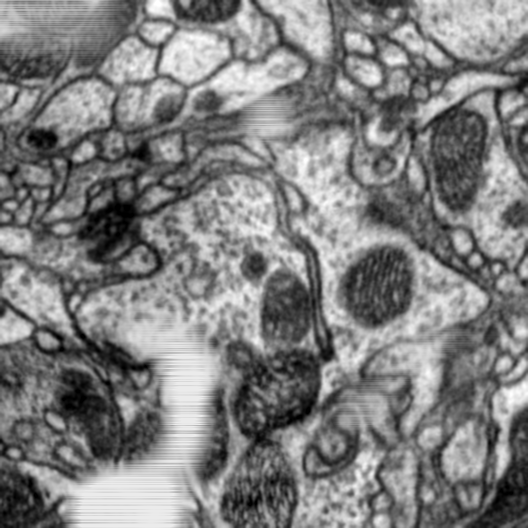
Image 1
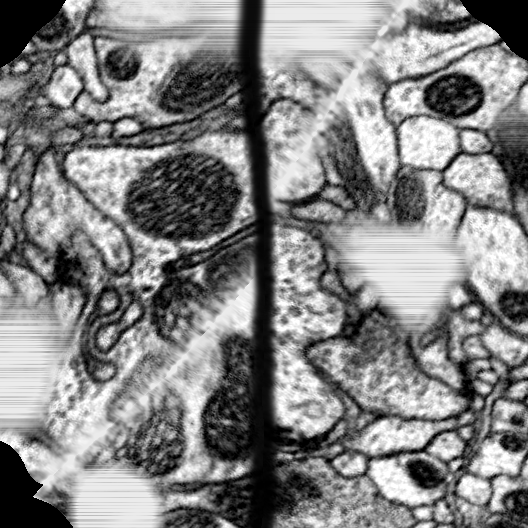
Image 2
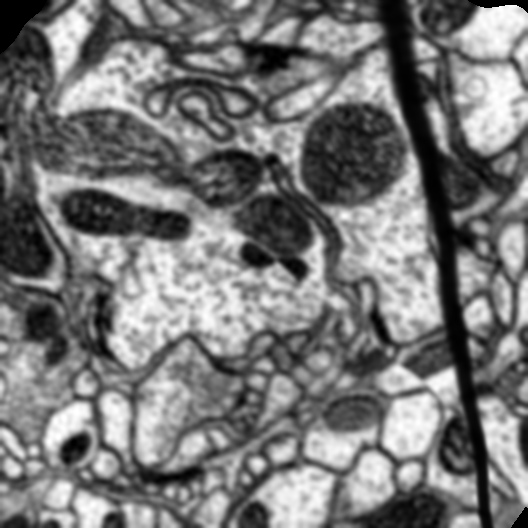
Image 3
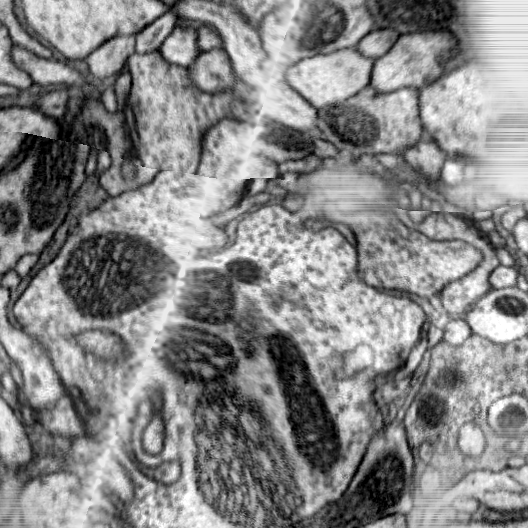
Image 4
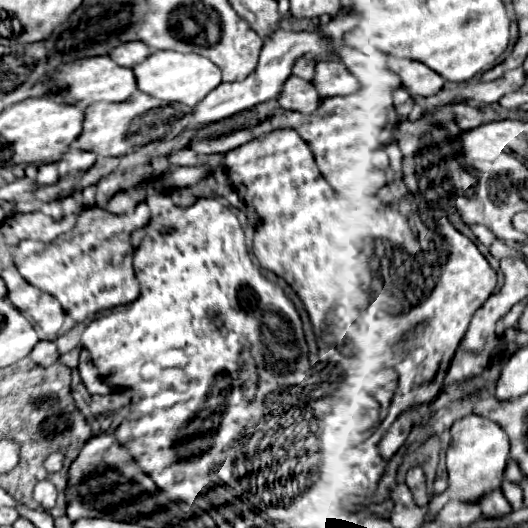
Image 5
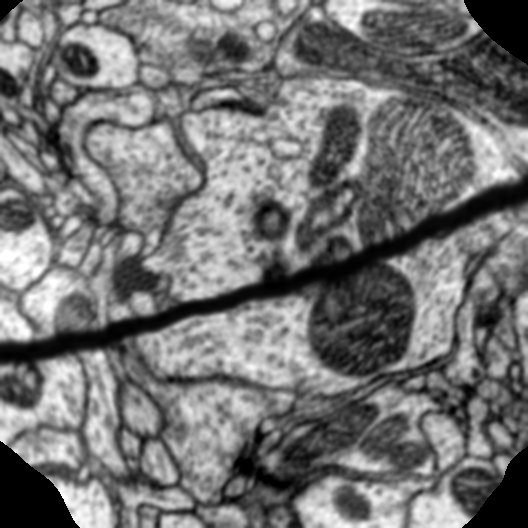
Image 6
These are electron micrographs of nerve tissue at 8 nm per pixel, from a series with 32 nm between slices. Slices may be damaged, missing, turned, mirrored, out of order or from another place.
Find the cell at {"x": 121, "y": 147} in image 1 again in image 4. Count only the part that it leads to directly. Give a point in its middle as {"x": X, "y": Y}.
{"x": 425, "y": 157}

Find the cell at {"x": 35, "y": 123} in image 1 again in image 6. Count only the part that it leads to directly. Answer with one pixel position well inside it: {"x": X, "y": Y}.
{"x": 17, "y": 251}

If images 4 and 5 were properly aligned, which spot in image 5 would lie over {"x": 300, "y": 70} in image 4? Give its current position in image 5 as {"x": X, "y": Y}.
{"x": 210, "y": 69}

